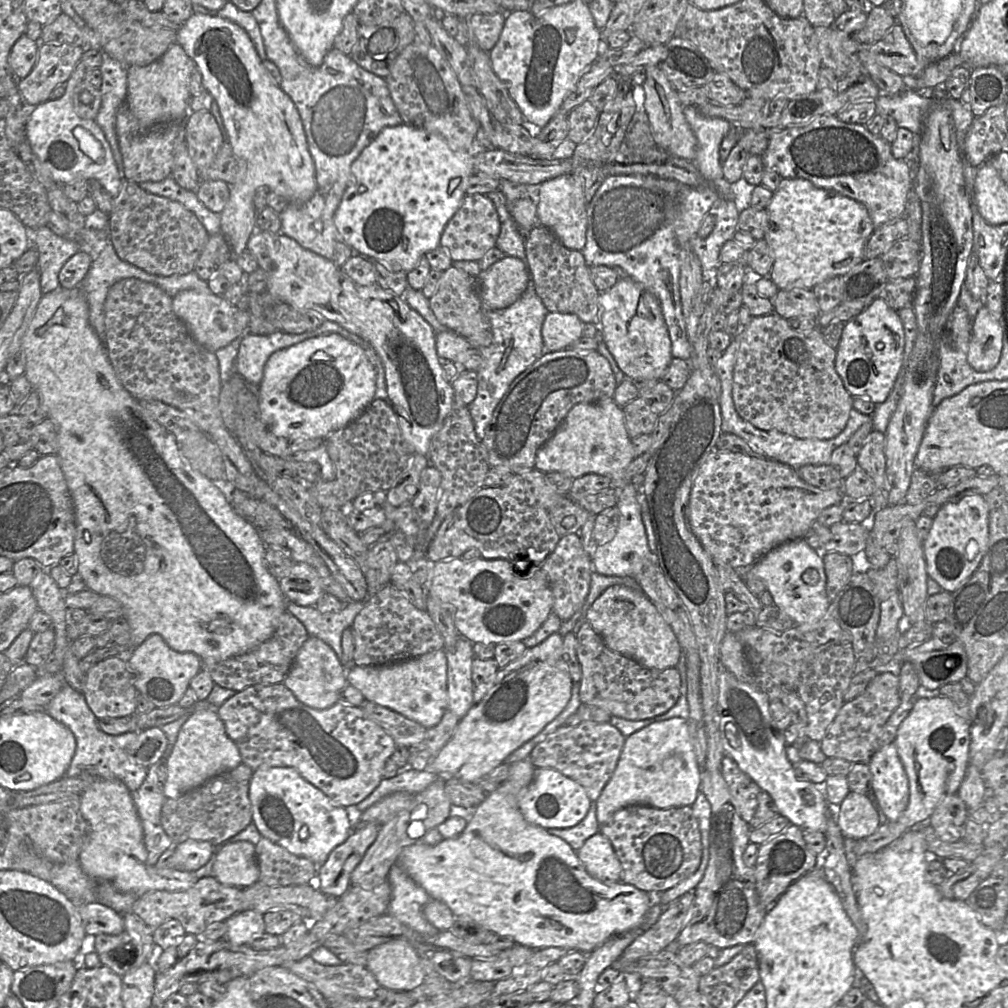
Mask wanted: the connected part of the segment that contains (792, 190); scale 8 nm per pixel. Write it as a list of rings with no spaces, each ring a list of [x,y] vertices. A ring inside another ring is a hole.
[[[782,178],[765,209],[767,229],[764,240],[769,246],[772,268],[768,277],[779,289],[812,289],[834,276],[843,276],[864,260],[864,248],[875,226],[866,207],[860,202],[835,191],[815,187],[805,179]]]

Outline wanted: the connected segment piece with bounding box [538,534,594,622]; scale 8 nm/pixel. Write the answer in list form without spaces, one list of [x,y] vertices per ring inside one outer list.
[[[568,534],[560,537],[554,551],[538,567],[547,574],[553,593],[553,609],[562,622],[570,619],[584,605],[587,598],[591,574],[593,571],[592,560],[589,553],[582,546],[578,534]]]

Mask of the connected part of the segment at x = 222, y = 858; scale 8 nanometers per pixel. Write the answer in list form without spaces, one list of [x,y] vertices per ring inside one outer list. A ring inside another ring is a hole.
[[[248,841],[224,843],[219,847],[212,875],[222,884],[247,888],[259,880],[255,845]]]

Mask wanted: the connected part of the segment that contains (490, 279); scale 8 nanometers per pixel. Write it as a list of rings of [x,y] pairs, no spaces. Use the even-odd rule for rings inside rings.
[[[505,255],[488,269],[481,270],[477,279],[483,306],[499,310],[516,302],[526,290],[530,276],[523,260]]]

